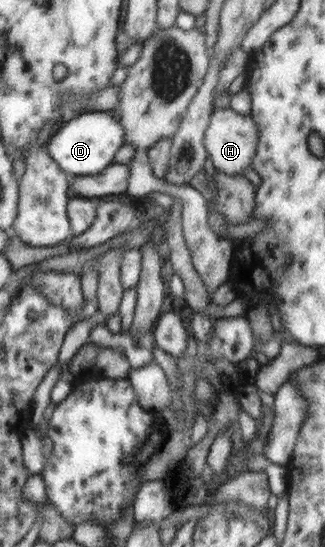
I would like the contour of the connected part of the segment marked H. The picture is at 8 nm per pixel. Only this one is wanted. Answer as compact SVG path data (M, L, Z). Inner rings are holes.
M217 109L209 115L209 122L202 139L202 146L206 153L207 163L211 162L213 168L227 175L243 175L244 168L251 167L251 159L254 158L254 148L257 148L255 124L250 115L241 114L231 110Z

